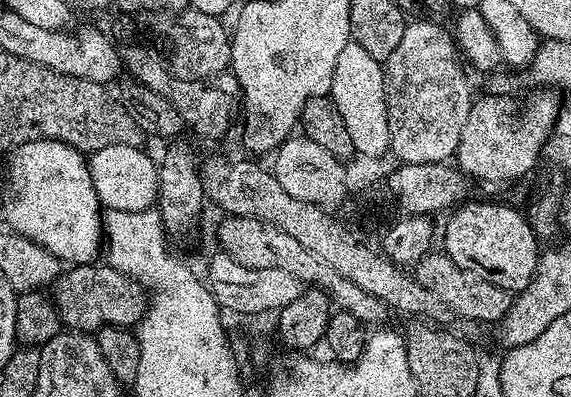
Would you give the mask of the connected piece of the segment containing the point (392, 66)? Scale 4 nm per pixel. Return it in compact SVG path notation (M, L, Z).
M408 21L397 48L382 63L384 74L385 104L388 106L390 153L399 157L400 163L429 164L454 159L455 149L461 140L461 128L469 117L473 101L471 86L452 31L435 22Z

